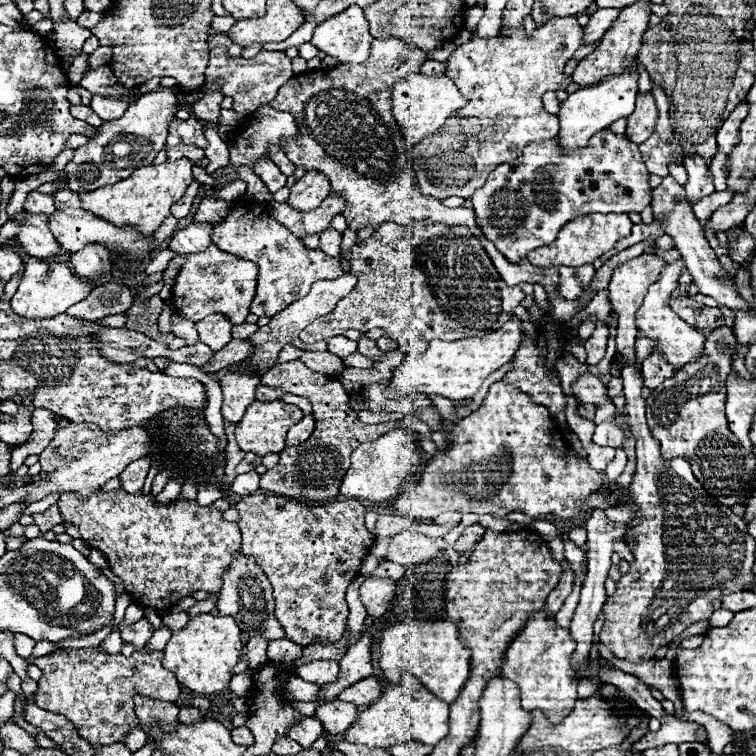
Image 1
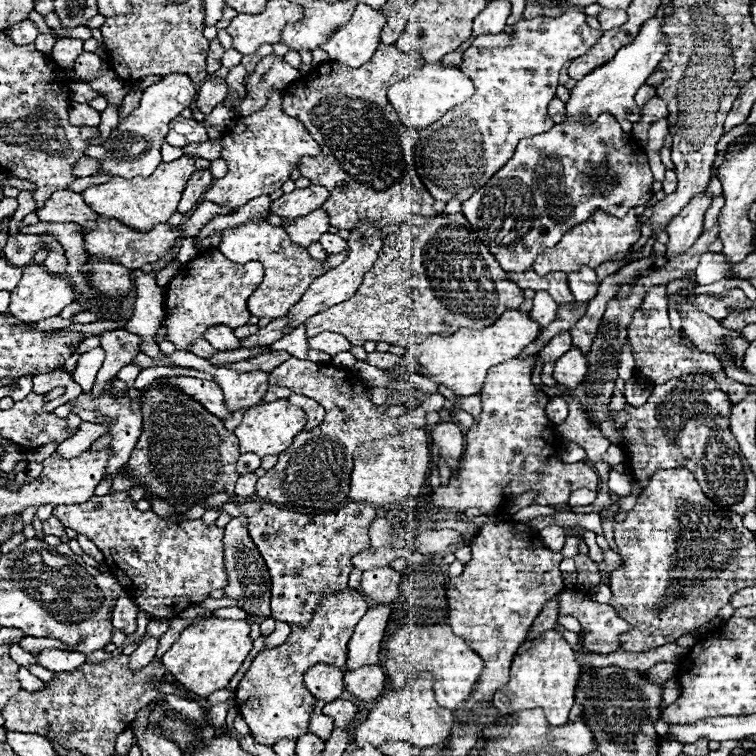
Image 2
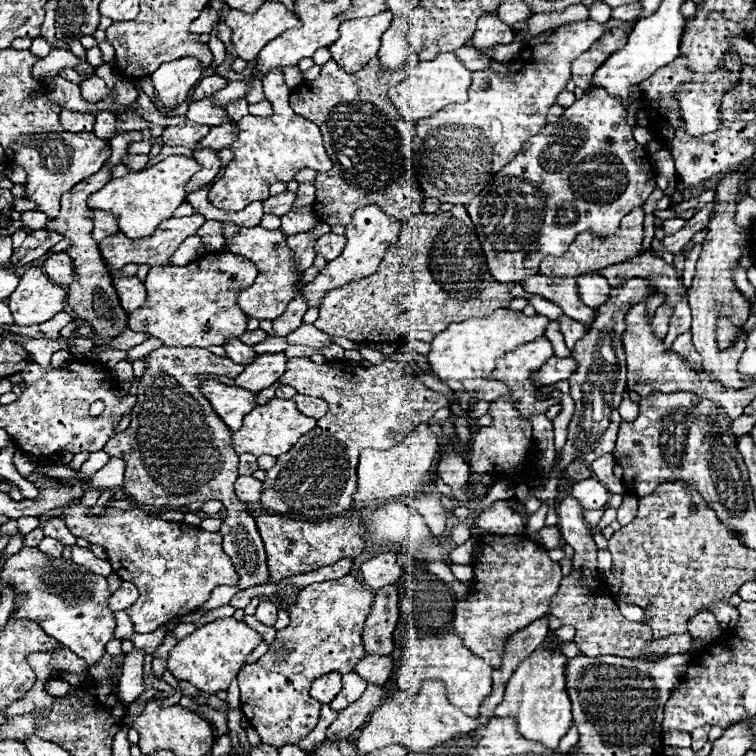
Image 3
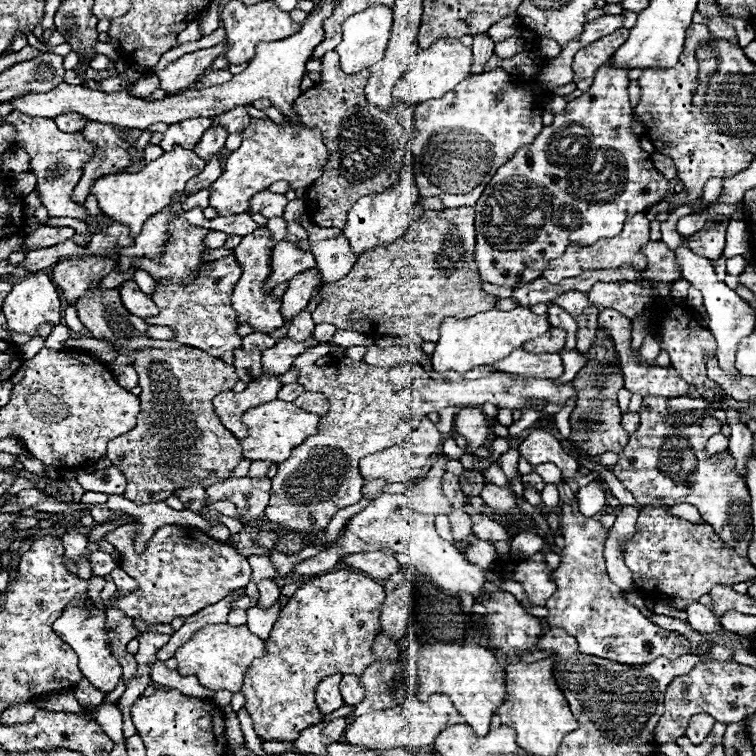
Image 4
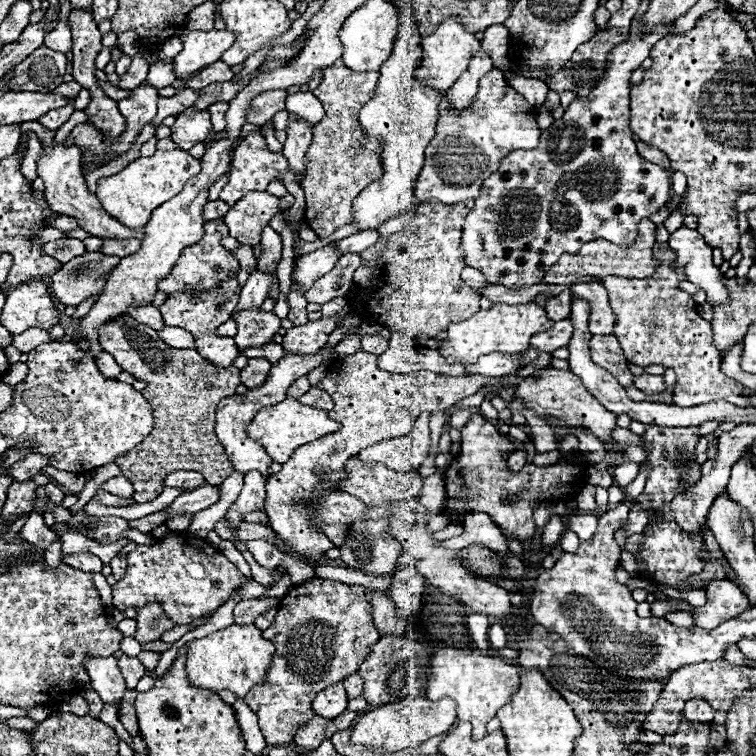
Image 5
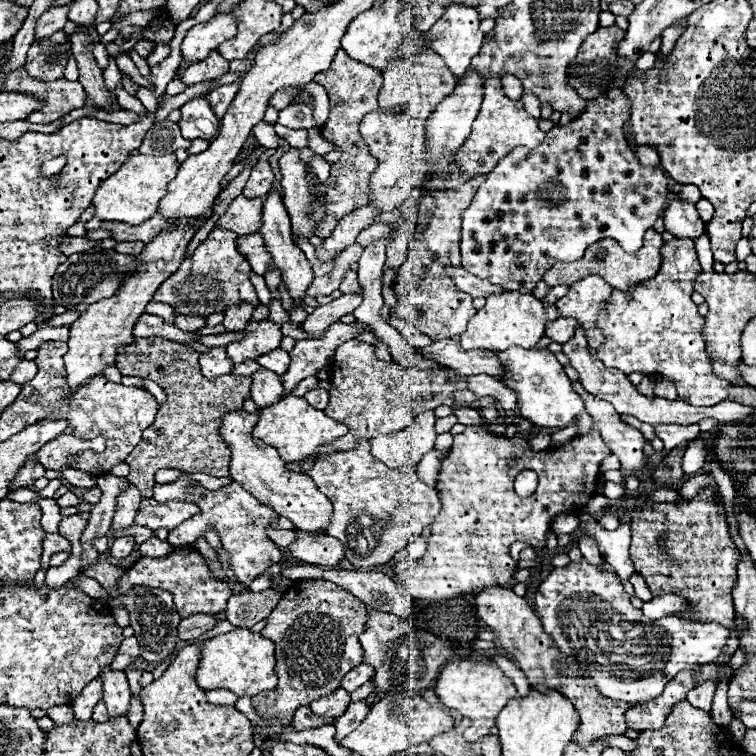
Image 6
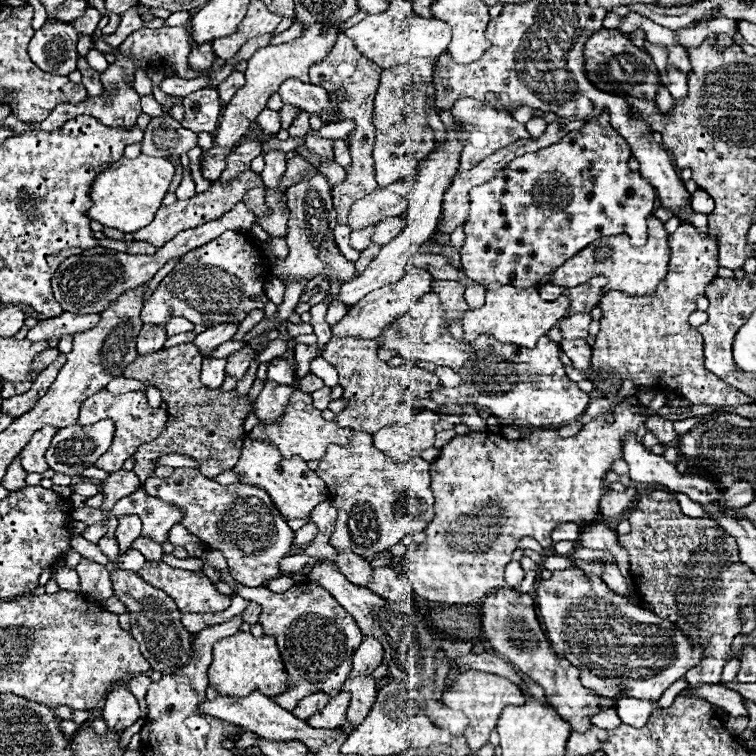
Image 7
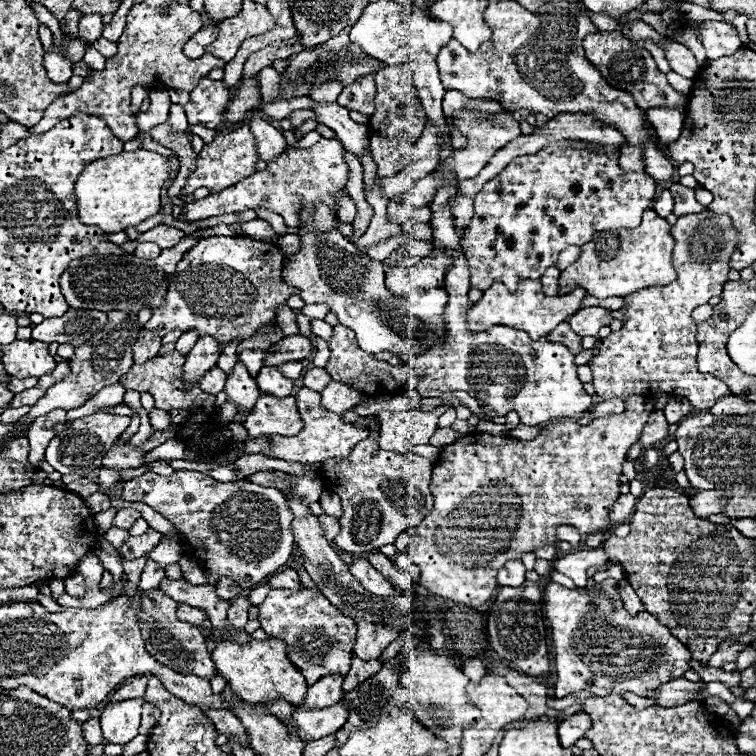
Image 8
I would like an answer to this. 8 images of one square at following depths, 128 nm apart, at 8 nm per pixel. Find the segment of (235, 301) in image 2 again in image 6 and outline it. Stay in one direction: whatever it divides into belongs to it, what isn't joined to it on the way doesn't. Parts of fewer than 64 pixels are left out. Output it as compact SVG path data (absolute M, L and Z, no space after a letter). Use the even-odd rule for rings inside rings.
M176 312L176 314L174 314L174 326L178 326L180 330L200 330L200 328L206 326L206 318ZM224 346L218 348L210 348L208 352L200 354L200 366L202 366L202 374L206 378L216 378L222 374L230 374L232 372L232 360L228 358Z

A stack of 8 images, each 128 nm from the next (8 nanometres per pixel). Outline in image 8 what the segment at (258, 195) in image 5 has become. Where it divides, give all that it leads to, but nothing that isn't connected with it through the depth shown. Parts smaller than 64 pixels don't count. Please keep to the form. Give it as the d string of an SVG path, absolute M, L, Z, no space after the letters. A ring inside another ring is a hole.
M200 226L198 228L200 234L184 236L184 240L180 244L176 244L174 248L162 250L160 256L154 260L142 260L142 258L136 258L134 254L84 256L84 258L72 262L68 266L68 270L64 270L64 274L60 276L62 296L66 298L70 308L86 308L86 310L96 308L102 312L110 312L110 310L138 312L144 306L156 308L162 304L162 298L166 294L164 290L168 288L168 278L174 274L174 268L180 262L180 258L188 252L188 248L192 248L196 242L200 242L200 238L210 238L210 234L202 232L206 228L210 228L210 226Z

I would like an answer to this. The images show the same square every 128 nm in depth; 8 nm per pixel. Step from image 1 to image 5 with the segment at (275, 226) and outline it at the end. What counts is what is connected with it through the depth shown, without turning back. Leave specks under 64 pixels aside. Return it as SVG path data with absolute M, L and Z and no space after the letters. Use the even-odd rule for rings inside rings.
M260 308L240 310L232 316L238 334L234 336L240 352L248 346L262 346L280 332L280 318L274 312L260 312Z

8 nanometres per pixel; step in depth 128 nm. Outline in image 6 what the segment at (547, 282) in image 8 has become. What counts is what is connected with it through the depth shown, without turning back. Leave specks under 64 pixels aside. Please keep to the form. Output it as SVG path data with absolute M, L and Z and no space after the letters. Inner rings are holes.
M554 286L554 288L550 288L548 296L542 302L544 302L544 306L552 306L552 304L556 304L556 300L564 298L564 294L568 294L568 286Z

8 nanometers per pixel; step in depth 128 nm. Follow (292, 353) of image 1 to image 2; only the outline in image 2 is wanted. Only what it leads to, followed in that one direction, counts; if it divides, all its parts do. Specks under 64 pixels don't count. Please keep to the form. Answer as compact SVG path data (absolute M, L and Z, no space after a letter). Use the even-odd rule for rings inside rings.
M272 350L270 354L260 354L256 358L242 360L242 362L232 362L232 364L226 364L226 366L234 368L234 370L268 370L270 372L276 366L280 366L280 362L286 362L290 357L286 350Z

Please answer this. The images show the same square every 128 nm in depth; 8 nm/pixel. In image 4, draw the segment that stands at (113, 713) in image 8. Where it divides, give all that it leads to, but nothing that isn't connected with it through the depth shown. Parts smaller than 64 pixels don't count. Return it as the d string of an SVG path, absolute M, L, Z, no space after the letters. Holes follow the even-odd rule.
M78 596L78 598L74 598L74 600L64 608L64 614L54 622L52 630L54 630L56 634L60 634L60 638L64 638L64 642L68 642L68 644L72 646L72 650L78 654L82 674L84 674L98 690L102 690L102 692L106 694L106 692L112 692L112 690L116 688L116 684L120 682L122 666L118 664L118 660L114 658L112 650L108 648L104 622L106 622L106 612L100 610L100 608L94 604L92 598Z

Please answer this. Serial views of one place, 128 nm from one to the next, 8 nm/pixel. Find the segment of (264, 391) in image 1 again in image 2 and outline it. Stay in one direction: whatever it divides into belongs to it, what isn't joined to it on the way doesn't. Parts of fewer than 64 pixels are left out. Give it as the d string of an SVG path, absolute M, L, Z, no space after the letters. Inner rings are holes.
M268 386L266 394L264 394L264 402L274 402L274 400L280 400L280 398L288 398L292 394L292 390L284 388L284 386Z

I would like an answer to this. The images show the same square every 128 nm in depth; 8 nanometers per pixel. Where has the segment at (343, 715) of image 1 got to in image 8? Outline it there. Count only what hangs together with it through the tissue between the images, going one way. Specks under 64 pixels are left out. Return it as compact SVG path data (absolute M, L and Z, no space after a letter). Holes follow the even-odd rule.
M358 622L354 654L364 662L378 660L386 650L386 646L396 638L396 632L398 632L396 628L388 628L382 624Z

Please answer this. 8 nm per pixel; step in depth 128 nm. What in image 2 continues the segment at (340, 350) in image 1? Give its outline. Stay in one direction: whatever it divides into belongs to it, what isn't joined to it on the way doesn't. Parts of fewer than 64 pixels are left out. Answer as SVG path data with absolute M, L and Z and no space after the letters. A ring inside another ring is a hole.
M332 332L318 334L318 336L310 338L308 344L310 344L310 348L322 350L322 352L326 352L330 356L336 356L340 352L348 352L352 348L352 344L342 334L332 334Z

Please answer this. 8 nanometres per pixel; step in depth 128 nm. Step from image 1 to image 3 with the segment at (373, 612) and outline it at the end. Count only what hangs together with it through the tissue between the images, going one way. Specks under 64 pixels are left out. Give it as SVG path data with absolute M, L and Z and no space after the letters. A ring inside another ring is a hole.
M394 552L378 554L376 558L362 564L360 574L364 584L370 586L372 590L396 584L400 580L400 566L396 564L396 554Z

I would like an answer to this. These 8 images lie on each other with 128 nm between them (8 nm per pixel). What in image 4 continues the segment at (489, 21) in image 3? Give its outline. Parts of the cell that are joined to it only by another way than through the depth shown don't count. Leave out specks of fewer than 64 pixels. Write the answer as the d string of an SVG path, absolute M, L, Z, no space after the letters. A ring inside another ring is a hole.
M480 32L474 36L472 54L474 54L474 64L472 64L470 74L484 72L484 62L494 54L494 40L488 36L488 32Z

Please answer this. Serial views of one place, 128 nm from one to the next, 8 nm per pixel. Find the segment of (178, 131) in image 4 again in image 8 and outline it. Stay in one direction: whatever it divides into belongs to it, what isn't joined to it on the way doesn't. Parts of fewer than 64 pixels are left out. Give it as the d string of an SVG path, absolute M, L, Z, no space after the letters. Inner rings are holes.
M202 78L190 92L190 100L184 104L190 124L202 124L212 130L222 126L226 106L230 102L230 90L220 80Z

